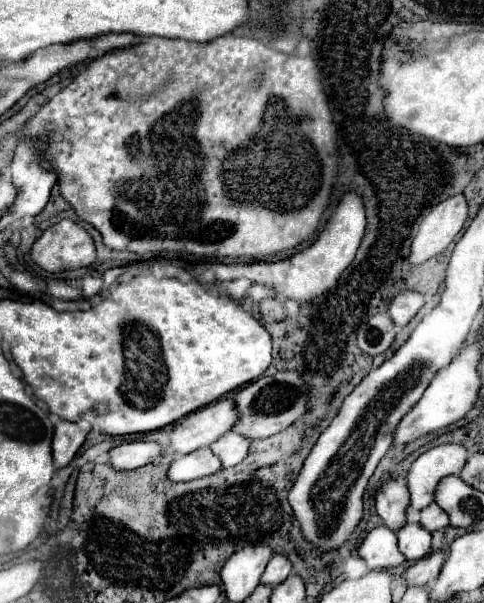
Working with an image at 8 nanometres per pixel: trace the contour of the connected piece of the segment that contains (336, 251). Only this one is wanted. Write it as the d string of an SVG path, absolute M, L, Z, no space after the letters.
M346 190L342 194L342 198L338 200L336 212L332 212L330 220L318 232L316 240L308 248L296 252L294 256L290 256L286 260L278 260L278 262L212 264L212 270L214 270L216 280L220 280L220 282L244 276L252 282L264 282L264 284L274 286L276 292L286 296L288 300L306 304L306 302L312 302L312 298L316 298L318 294L324 294L328 288L332 288L336 284L336 280L340 278L340 274L344 272L344 268L354 260L354 254L364 236L364 226L366 226L366 218L364 218L362 198L358 194L354 194L354 190Z

